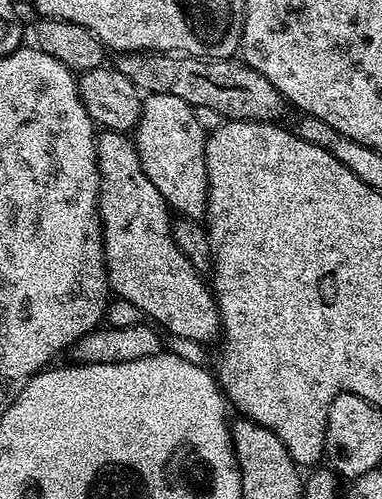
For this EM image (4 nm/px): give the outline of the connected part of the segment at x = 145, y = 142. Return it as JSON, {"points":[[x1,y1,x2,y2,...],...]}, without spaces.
{"points":[[149,94,141,102,134,142,142,161,142,173,150,177,154,189,162,193,169,208,186,219,203,220,208,209,205,138,206,132,198,125,193,106,181,98]]}

